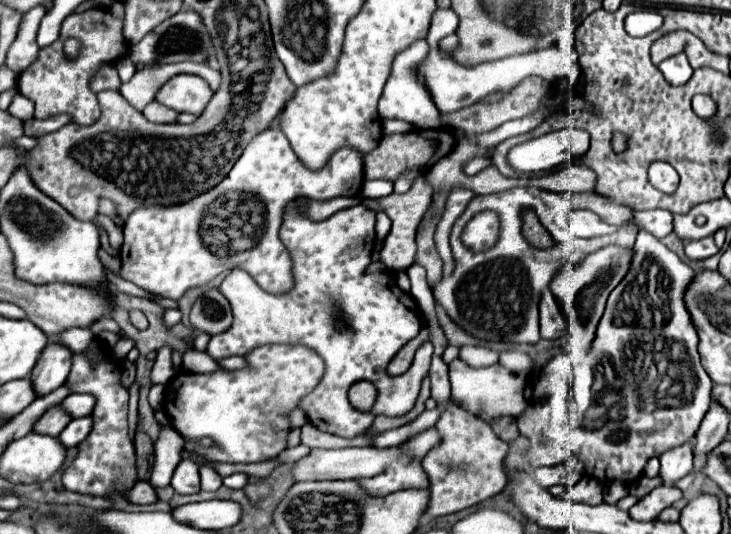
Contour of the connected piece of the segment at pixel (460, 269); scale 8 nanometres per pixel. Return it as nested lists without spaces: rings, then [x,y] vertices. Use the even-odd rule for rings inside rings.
[[[516,188],[488,194],[488,196],[474,196],[462,216],[454,222],[452,234],[450,234],[450,246],[454,254],[454,270],[448,278],[442,278],[440,284],[432,288],[432,294],[436,302],[448,312],[448,316],[464,328],[470,336],[476,336],[480,340],[494,340],[494,342],[514,342],[514,344],[536,344],[540,340],[538,330],[538,304],[542,290],[548,288],[556,272],[560,272],[562,266],[580,262],[582,256],[592,254],[604,246],[618,244],[622,248],[632,248],[636,234],[632,228],[620,230],[618,234],[606,234],[592,238],[592,244],[574,246],[572,250],[566,248],[550,248],[550,250],[538,250],[526,244],[522,232],[520,232],[520,210],[526,204],[522,204],[516,196]],[[494,210],[500,218],[500,230],[498,230],[498,242],[482,252],[470,250],[462,244],[460,234],[466,228],[466,224],[480,212]]]

